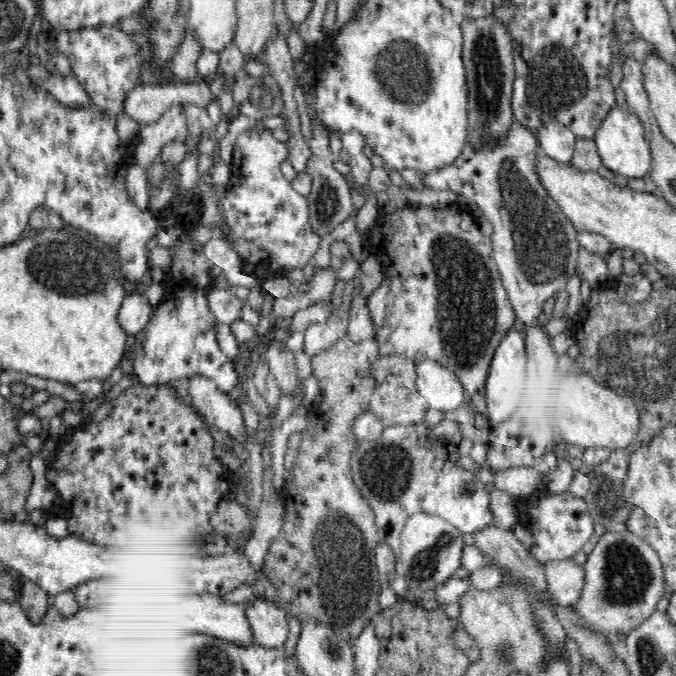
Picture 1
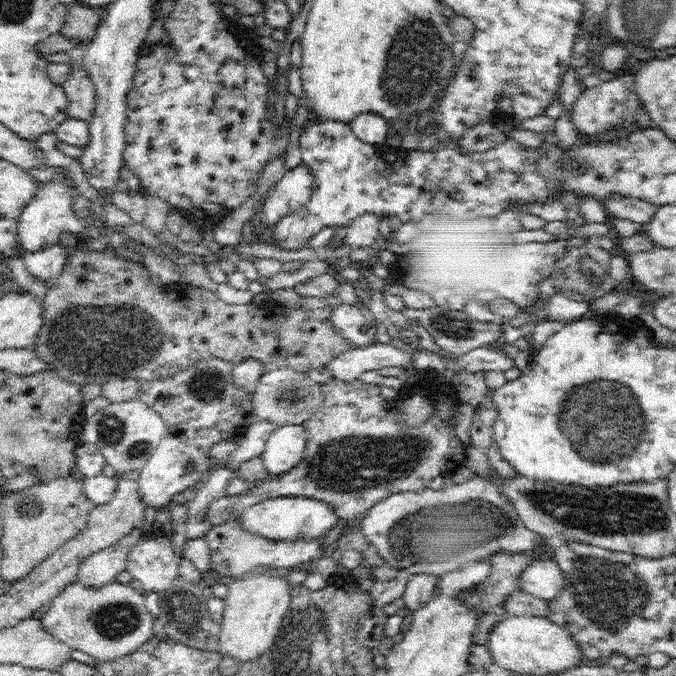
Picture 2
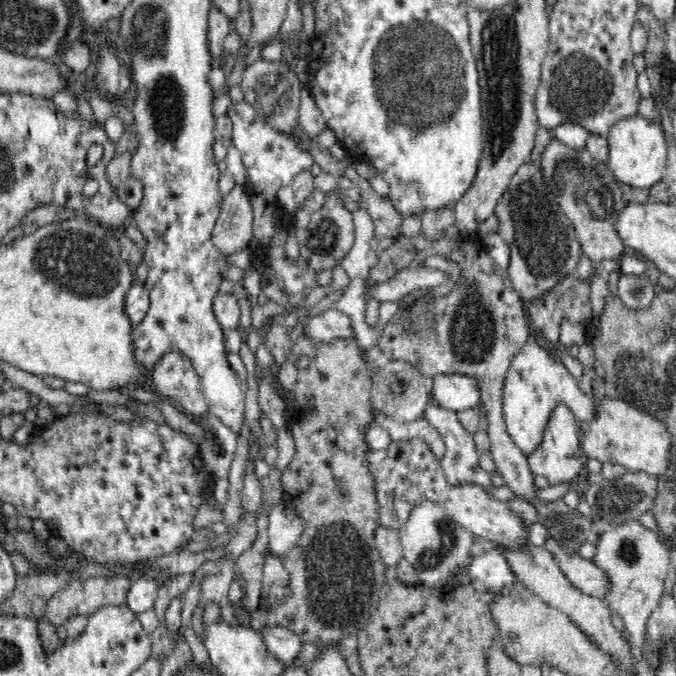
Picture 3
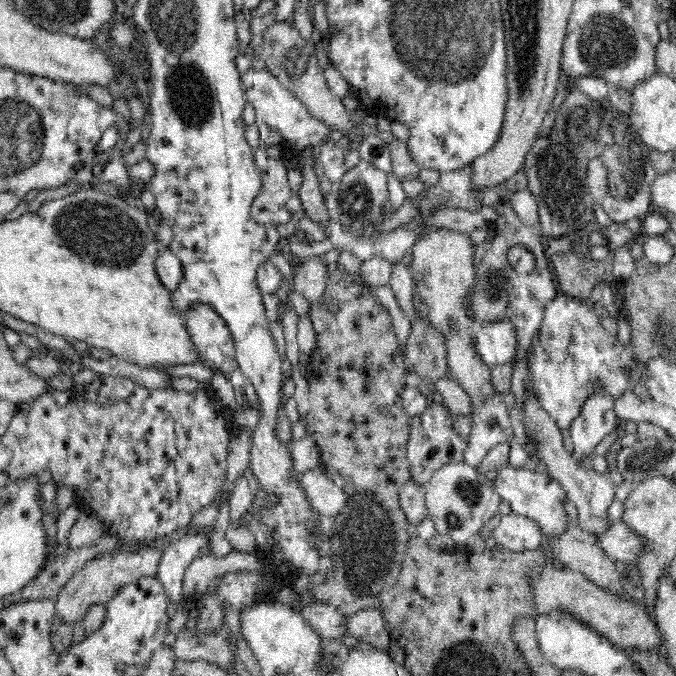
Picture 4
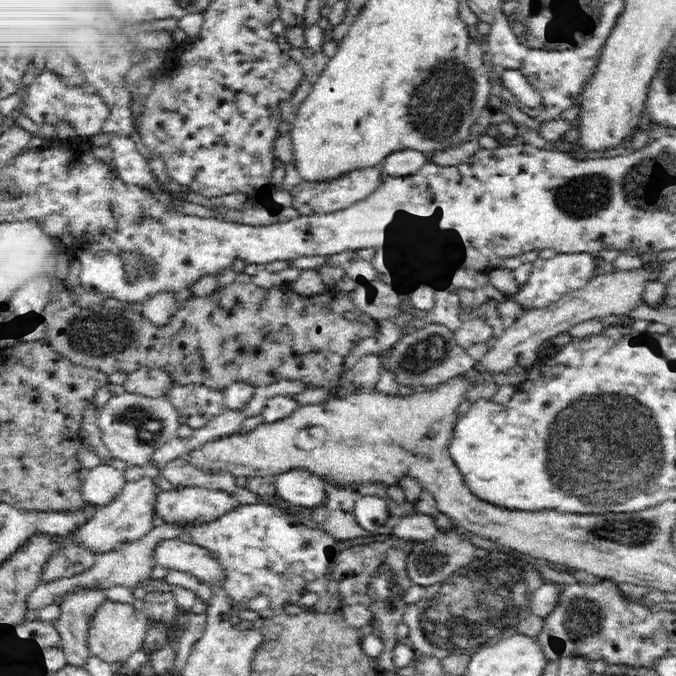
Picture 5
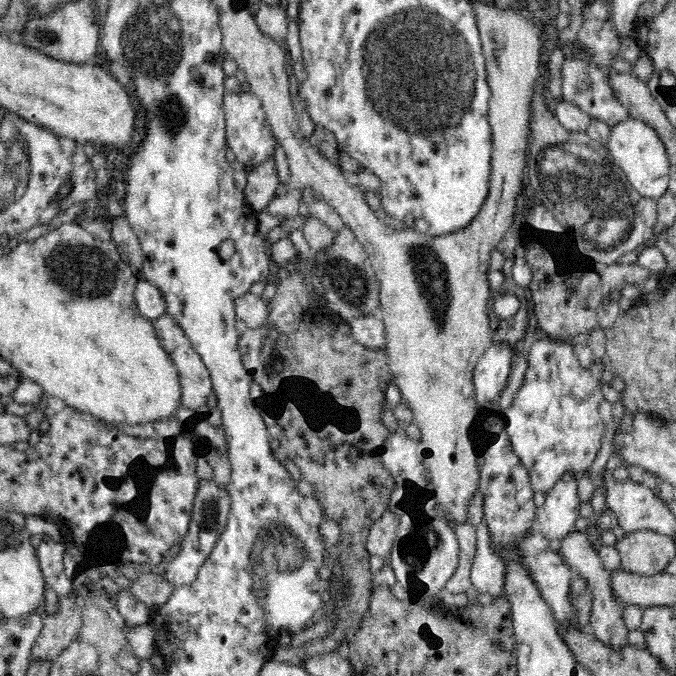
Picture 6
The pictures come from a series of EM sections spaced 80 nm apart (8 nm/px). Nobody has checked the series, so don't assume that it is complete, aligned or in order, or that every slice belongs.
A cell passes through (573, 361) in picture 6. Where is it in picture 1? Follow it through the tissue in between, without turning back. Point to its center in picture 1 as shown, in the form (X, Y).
(506, 377)

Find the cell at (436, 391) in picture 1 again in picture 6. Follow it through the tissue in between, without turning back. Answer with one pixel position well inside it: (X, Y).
(492, 374)

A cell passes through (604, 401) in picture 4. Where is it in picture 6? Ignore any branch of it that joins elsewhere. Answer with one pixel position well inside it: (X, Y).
(556, 517)

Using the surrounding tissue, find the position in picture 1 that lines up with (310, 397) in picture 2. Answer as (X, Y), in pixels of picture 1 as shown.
(393, 361)

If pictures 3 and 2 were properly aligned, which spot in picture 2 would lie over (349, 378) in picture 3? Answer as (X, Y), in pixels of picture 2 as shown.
(302, 354)

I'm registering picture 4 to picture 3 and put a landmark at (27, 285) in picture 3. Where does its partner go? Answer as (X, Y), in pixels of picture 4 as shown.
(42, 251)

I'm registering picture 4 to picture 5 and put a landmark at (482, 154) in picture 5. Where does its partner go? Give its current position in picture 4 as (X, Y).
(158, 196)

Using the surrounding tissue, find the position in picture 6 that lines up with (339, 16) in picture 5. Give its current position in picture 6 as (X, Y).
(4, 381)

